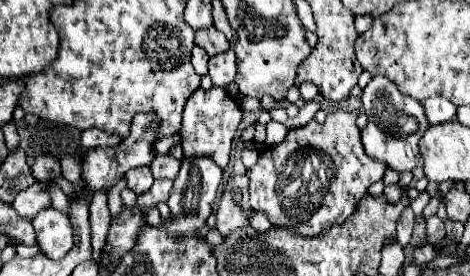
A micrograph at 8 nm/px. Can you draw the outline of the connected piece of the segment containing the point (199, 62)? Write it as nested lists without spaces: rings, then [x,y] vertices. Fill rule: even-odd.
[[[200,46],[192,48],[192,66],[200,76],[208,74],[208,54]]]

